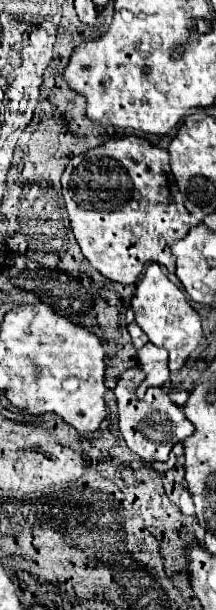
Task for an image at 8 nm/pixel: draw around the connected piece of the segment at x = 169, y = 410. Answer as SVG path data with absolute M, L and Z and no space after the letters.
M139 367L129 369L119 377L119 381L113 389L113 395L117 401L117 411L119 411L119 431L127 443L127 447L133 453L137 453L141 459L145 459L145 461L167 461L173 445L179 441L185 441L189 435L193 435L195 427L183 415L181 407L175 405L169 399L167 391L163 391L161 387L149 387L143 399L135 397L135 389L141 383L141 377L143 377L143 371Z

